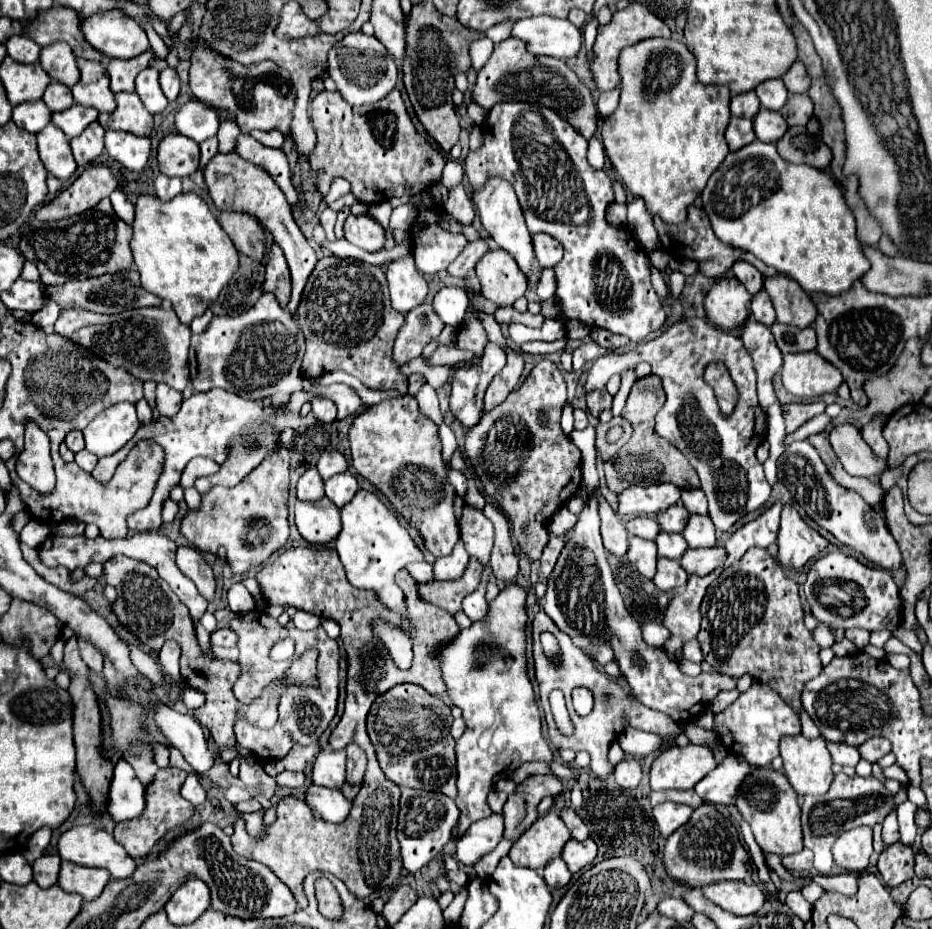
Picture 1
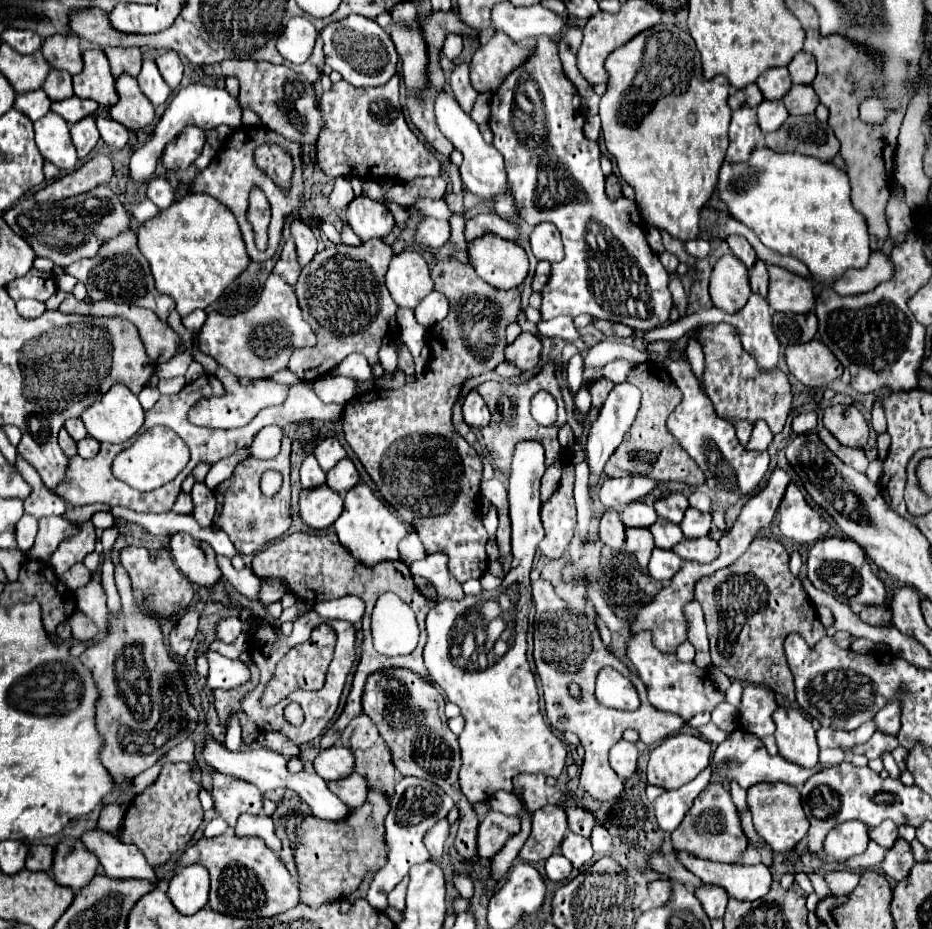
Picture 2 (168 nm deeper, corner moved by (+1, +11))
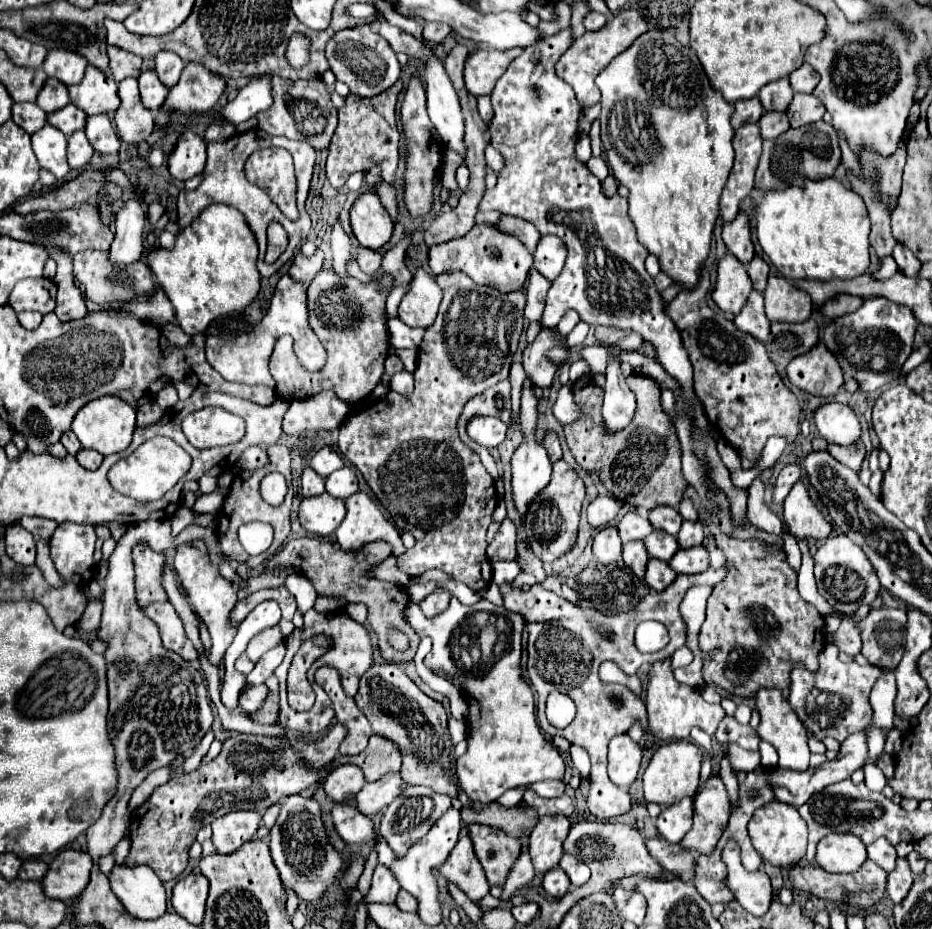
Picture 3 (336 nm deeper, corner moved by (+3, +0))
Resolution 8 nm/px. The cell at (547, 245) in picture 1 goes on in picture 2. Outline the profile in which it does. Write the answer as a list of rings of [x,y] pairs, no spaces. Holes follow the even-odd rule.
[[[542,222],[530,234],[530,248],[538,260],[560,262],[564,258],[560,232],[550,222]]]

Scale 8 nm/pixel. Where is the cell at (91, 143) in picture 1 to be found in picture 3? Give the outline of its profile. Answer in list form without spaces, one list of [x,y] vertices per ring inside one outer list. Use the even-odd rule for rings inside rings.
[[[76,131],[68,139],[68,165],[72,169],[82,169],[92,159],[92,153],[94,149],[84,131]]]

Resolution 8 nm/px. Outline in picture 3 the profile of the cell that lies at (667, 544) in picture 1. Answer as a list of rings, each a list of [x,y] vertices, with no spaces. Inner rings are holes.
[[[652,531],[650,537],[646,537],[644,545],[650,557],[656,557],[660,561],[670,561],[670,557],[674,557],[674,553],[678,551],[676,537],[668,533],[658,533],[658,531]]]

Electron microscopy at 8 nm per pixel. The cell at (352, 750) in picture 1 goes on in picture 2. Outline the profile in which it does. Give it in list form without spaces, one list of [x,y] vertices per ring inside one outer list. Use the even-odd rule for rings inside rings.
[[[362,712],[358,718],[354,718],[342,732],[342,744],[346,748],[360,748],[360,750],[366,750],[370,746],[376,744],[376,740],[380,738],[374,722]]]

